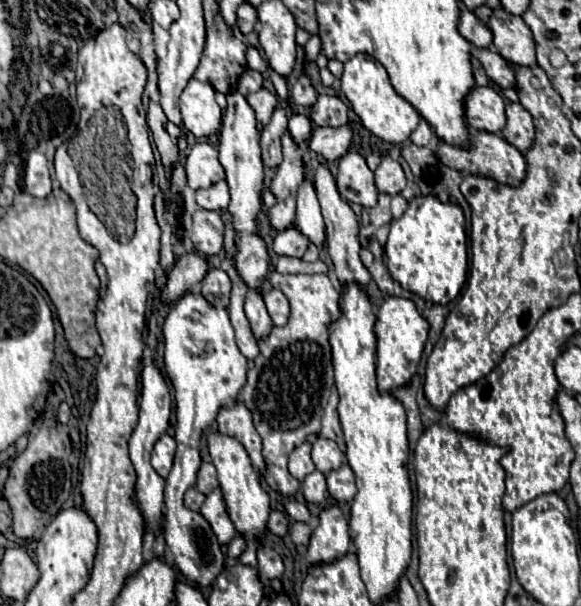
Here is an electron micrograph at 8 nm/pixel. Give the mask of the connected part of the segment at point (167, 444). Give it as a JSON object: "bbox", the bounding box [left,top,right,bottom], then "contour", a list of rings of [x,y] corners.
{"bbox":[151,433,175,479],"contour":[[[167,433],[155,443],[153,447],[153,453],[151,453],[151,465],[153,469],[165,479],[171,471],[171,465],[173,465],[173,457],[175,457],[175,439],[169,437]]]}

